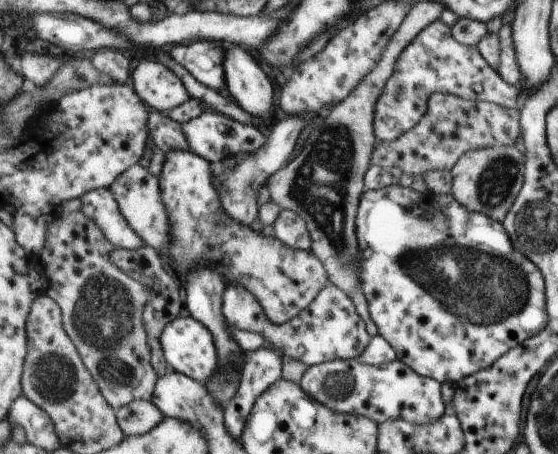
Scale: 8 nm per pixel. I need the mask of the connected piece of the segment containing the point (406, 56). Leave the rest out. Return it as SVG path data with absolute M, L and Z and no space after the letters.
M441 20L428 25L406 47L380 95L375 110L375 133L379 142L394 142L408 131L414 130L429 111L429 100L435 94L450 94L474 102L494 103L517 108L521 89L505 83L497 71L490 69L475 46L457 41L453 29Z

